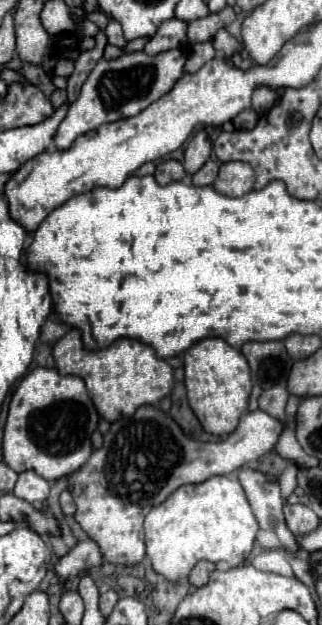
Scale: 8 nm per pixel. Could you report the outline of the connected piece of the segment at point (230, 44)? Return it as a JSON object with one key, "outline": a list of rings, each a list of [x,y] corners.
{"outline":[[[221,29],[221,31],[211,39],[211,43],[213,43],[213,47],[215,47],[219,53],[223,53],[223,57],[225,57],[227,61],[229,61],[229,55],[231,55],[231,53],[235,53],[235,51],[241,49],[239,41],[237,41],[233,35],[229,35],[225,29]]]}

